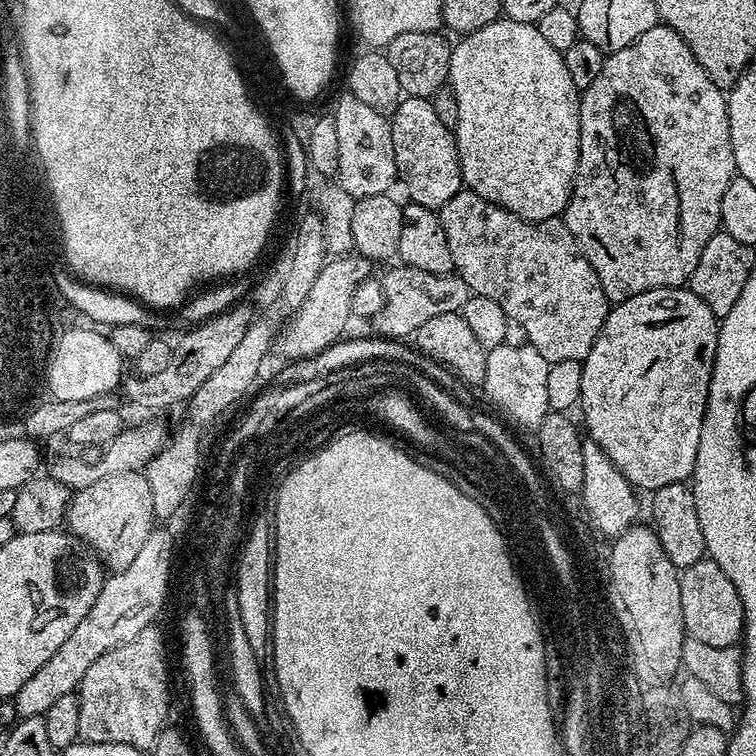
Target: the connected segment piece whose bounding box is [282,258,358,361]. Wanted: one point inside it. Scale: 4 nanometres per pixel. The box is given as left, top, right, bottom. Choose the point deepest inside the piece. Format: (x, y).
(319, 322)

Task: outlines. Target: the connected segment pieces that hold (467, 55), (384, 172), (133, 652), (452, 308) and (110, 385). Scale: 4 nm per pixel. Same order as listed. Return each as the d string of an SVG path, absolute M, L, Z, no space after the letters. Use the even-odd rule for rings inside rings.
M501 18L477 30L469 32L463 38L457 39L452 49L450 58L450 74L448 84L458 98L458 126L454 130L456 145L458 146L458 158L460 169L467 191L476 192L482 198L518 214L524 220L554 220L563 213L568 199L572 196L572 183L576 181L576 167L580 157L580 97L581 93L574 86L570 73L566 70L564 54L554 50L546 38L537 30L535 24L526 22L514 22L507 18Z
M351 94L336 104L334 126L338 126L338 185L346 194L361 200L367 196L383 196L391 193L392 183L397 183L394 162L394 138L389 117L378 110L358 102Z
M158 628L142 630L138 638L102 654L102 658L86 670L86 678L82 678L78 689L81 741L125 744L141 750L155 746L168 716L168 648Z
M392 266L385 276L382 276L384 285L384 305L374 318L374 324L381 337L408 338L422 326L422 322L430 322L430 318L438 318L438 314L460 312L466 306L470 295L466 282L460 276L449 274L426 274L426 270L409 268L407 266Z
M72 326L64 333L60 352L56 352L52 360L52 381L48 383L47 389L51 399L77 404L115 393L115 388L117 391L121 387L126 376L126 361L105 333L103 336L102 333L95 332L100 330L92 328Z

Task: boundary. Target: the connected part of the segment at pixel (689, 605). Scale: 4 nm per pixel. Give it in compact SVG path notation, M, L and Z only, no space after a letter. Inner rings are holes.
M705 558L700 560L698 563L695 563L694 566L683 569L680 575L679 593L684 596L682 598L682 618L684 619L684 630L691 639L697 640L698 642L706 642L706 646L718 646L719 648L735 648L741 643L744 635L744 607L742 606L742 598L738 598L738 590L734 589L734 584L730 582L730 578L727 578L726 574L722 573L722 568L718 566L717 563Z

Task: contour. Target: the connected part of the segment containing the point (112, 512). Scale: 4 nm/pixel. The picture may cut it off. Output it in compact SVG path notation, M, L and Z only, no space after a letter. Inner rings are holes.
M127 472L107 476L94 486L75 493L66 513L66 528L77 541L89 544L101 565L109 573L121 572L134 562L138 550L146 546L146 538L154 530L158 517L154 510L154 494L144 472ZM68 524L68 525L67 525ZM96 552L97 553L96 553Z

